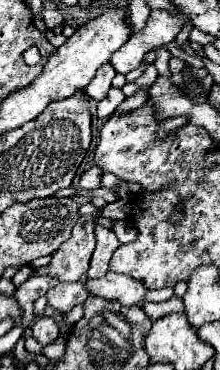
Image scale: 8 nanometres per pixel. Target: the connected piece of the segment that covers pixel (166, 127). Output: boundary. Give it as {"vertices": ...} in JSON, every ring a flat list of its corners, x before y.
{"vertices":[[174,117,174,118,168,118,166,120,161,121,161,129,159,130,159,137,163,137,165,133,168,133,169,131,172,131,176,129,177,127,181,127,181,125,188,123,189,119,187,117]]}

